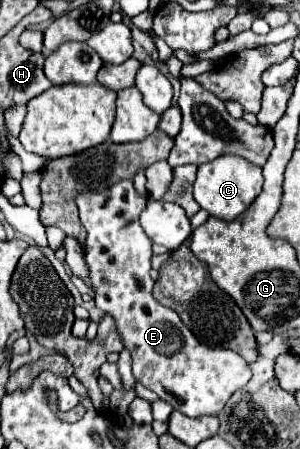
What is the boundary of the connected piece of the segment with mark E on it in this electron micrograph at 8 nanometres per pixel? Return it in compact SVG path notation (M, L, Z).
M122 180L114 184L108 190L102 192L82 192L76 198L78 210L80 210L80 220L84 228L88 230L86 238L86 262L90 268L90 280L94 284L94 300L100 310L106 314L114 316L118 332L124 340L124 348L132 352L134 360L134 378L136 382L144 384L152 392L156 392L162 400L172 404L174 410L190 416L190 418L200 418L206 414L218 414L224 404L230 400L230 396L240 390L242 386L248 384L252 378L248 362L226 348L210 348L202 344L200 340L194 338L194 334L184 326L180 316L162 306L158 300L152 296L154 280L150 278L150 258L152 258L152 242L142 230L138 216L144 210L148 198L140 196L134 190L132 180Z

